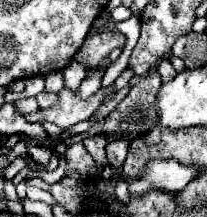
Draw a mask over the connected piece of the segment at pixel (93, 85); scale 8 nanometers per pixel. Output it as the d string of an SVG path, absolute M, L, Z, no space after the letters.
M106 57L104 59L104 63L100 63L96 69L92 69L92 71L88 71L88 75L86 75L86 79L82 81L82 85L80 85L80 89L78 89L78 95L82 97L82 99L88 99L92 93L96 93L98 89L100 89L100 81L102 81L102 75L104 75L104 69L110 65L110 59Z

